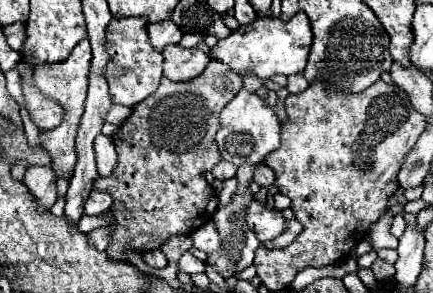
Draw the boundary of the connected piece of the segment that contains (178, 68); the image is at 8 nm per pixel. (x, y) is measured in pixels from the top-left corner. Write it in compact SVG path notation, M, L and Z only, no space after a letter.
M180 45L164 47L162 55L164 55L164 75L170 81L194 79L210 63L210 57L202 49L184 49Z

